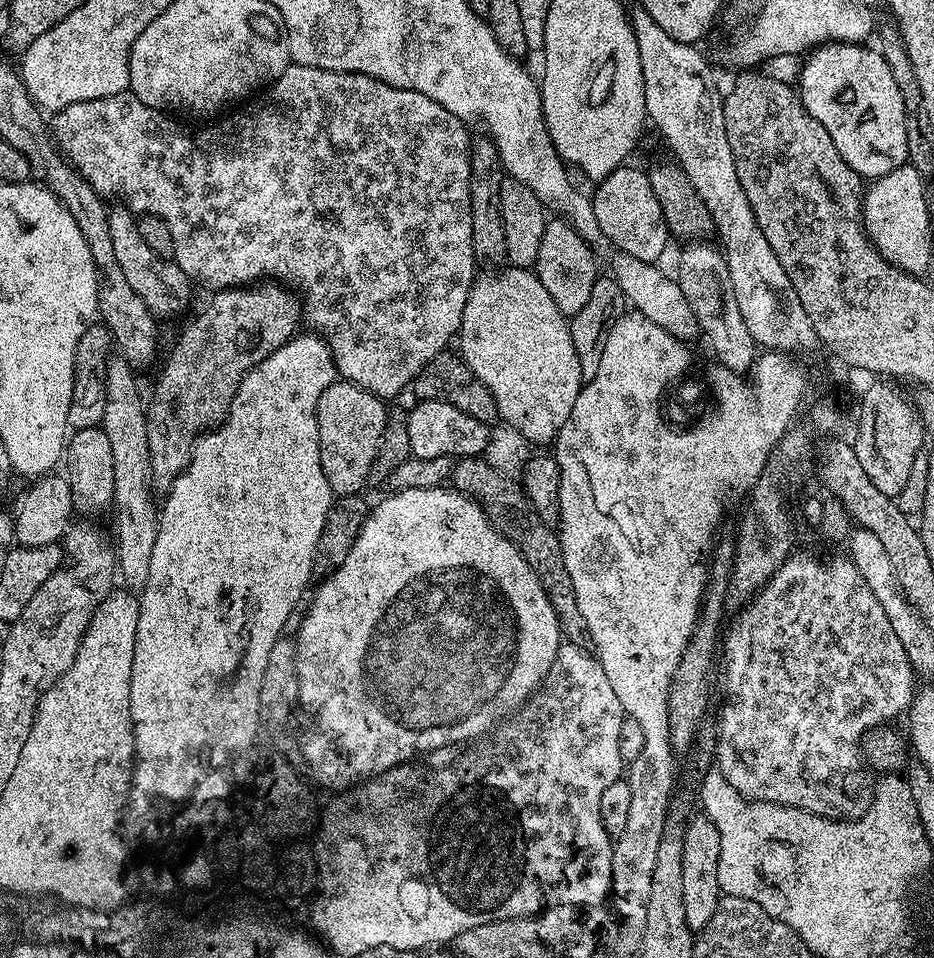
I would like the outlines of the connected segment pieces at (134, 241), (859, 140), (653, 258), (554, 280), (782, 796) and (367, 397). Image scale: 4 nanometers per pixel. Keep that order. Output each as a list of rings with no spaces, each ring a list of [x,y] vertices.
[[[116,202],[109,207],[110,239],[113,240],[114,254],[118,257],[120,269],[124,271],[126,283],[138,293],[138,298],[146,302],[153,316],[163,318],[172,316],[192,296],[193,281],[176,263],[166,257],[159,257],[142,240],[138,230],[137,213],[130,211],[123,202]]]
[[[863,43],[822,44],[807,57],[798,91],[804,109],[826,126],[826,134],[848,165],[862,178],[879,178],[908,164],[910,113],[890,66],[877,49],[868,47]]]
[[[621,165],[597,183],[595,187],[597,189],[590,198],[594,206],[595,218],[602,232],[621,252],[630,254],[639,261],[657,263],[668,240],[670,241],[670,233],[647,173],[643,169],[638,170],[629,166]]]
[[[563,218],[549,219],[546,230],[542,230],[542,246],[538,246],[534,271],[562,315],[574,317],[582,306],[586,306],[586,302],[590,302],[590,289],[598,279],[596,268],[598,261],[592,254],[591,246],[572,229],[571,224]]]
[[[793,554],[772,575],[770,582],[766,582],[762,591],[733,620],[736,621],[733,622],[732,629],[729,632],[727,629],[722,640],[724,705],[720,708],[720,724],[718,723],[714,757],[718,771],[738,790],[738,794],[742,794],[748,800],[761,800],[771,804],[801,808],[819,816],[858,820],[872,804],[874,791],[873,781],[868,781],[867,774],[860,769],[862,745],[873,729],[887,725],[895,716],[903,717],[909,711],[913,695],[918,688],[917,677],[914,675],[906,649],[902,647],[898,634],[894,634],[878,598],[874,598],[874,590],[866,586],[862,574],[858,574],[858,566],[854,566],[854,562],[847,555],[841,554],[833,560],[819,560],[816,556]]]
[[[337,378],[322,390],[322,398],[318,398],[316,407],[320,465],[330,490],[336,496],[354,496],[365,491],[370,466],[374,466],[374,454],[378,454],[378,442],[389,417],[389,413],[384,412],[384,404],[381,397],[348,380]]]

